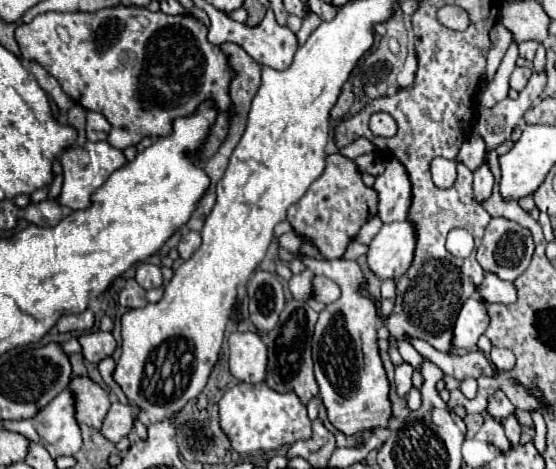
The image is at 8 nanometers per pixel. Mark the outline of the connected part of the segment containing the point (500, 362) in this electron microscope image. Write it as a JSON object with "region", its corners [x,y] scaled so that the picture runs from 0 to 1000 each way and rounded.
{"region":[[[887,742],[887,746],[883,746],[883,772],[890,776],[894,789],[923,789],[923,780],[926,780],[926,759],[923,759],[919,746]]]}

